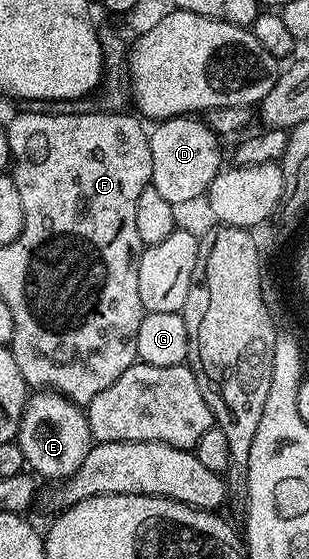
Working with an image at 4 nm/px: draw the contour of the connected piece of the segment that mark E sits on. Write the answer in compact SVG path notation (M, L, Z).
M38 390L26 401L16 443L20 446L31 473L58 480L54 482L62 482L80 470L80 462L84 462L92 446L92 437L86 413L79 405L73 404L58 392Z

